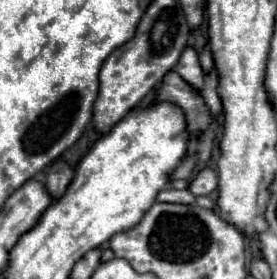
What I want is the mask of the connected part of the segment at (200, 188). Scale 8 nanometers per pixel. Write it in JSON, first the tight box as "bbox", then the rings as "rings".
{"bbox":[190,167,218,195],"rings":[[[204,167],[198,171],[198,175],[190,181],[190,191],[194,195],[210,195],[214,189],[218,187],[218,175],[214,169],[210,167]]]}

